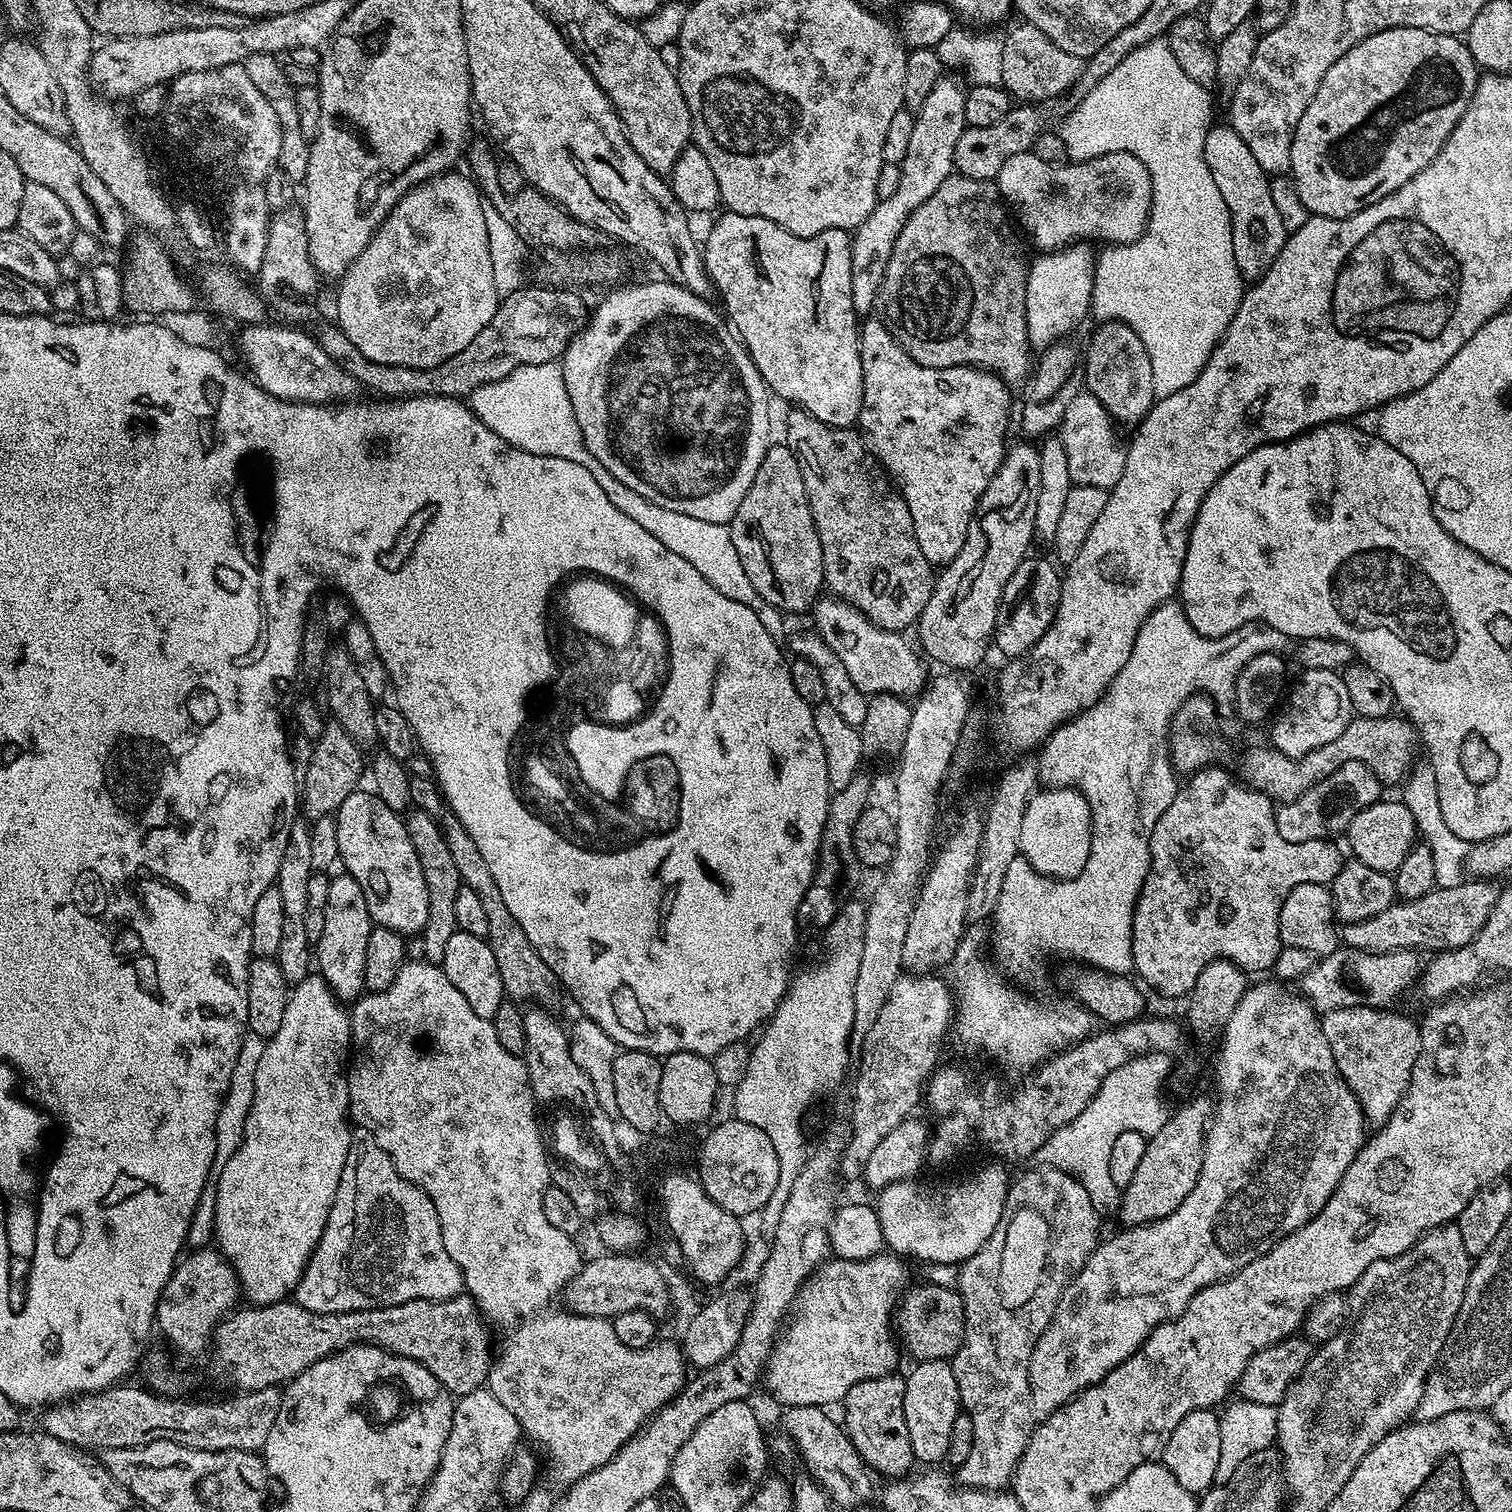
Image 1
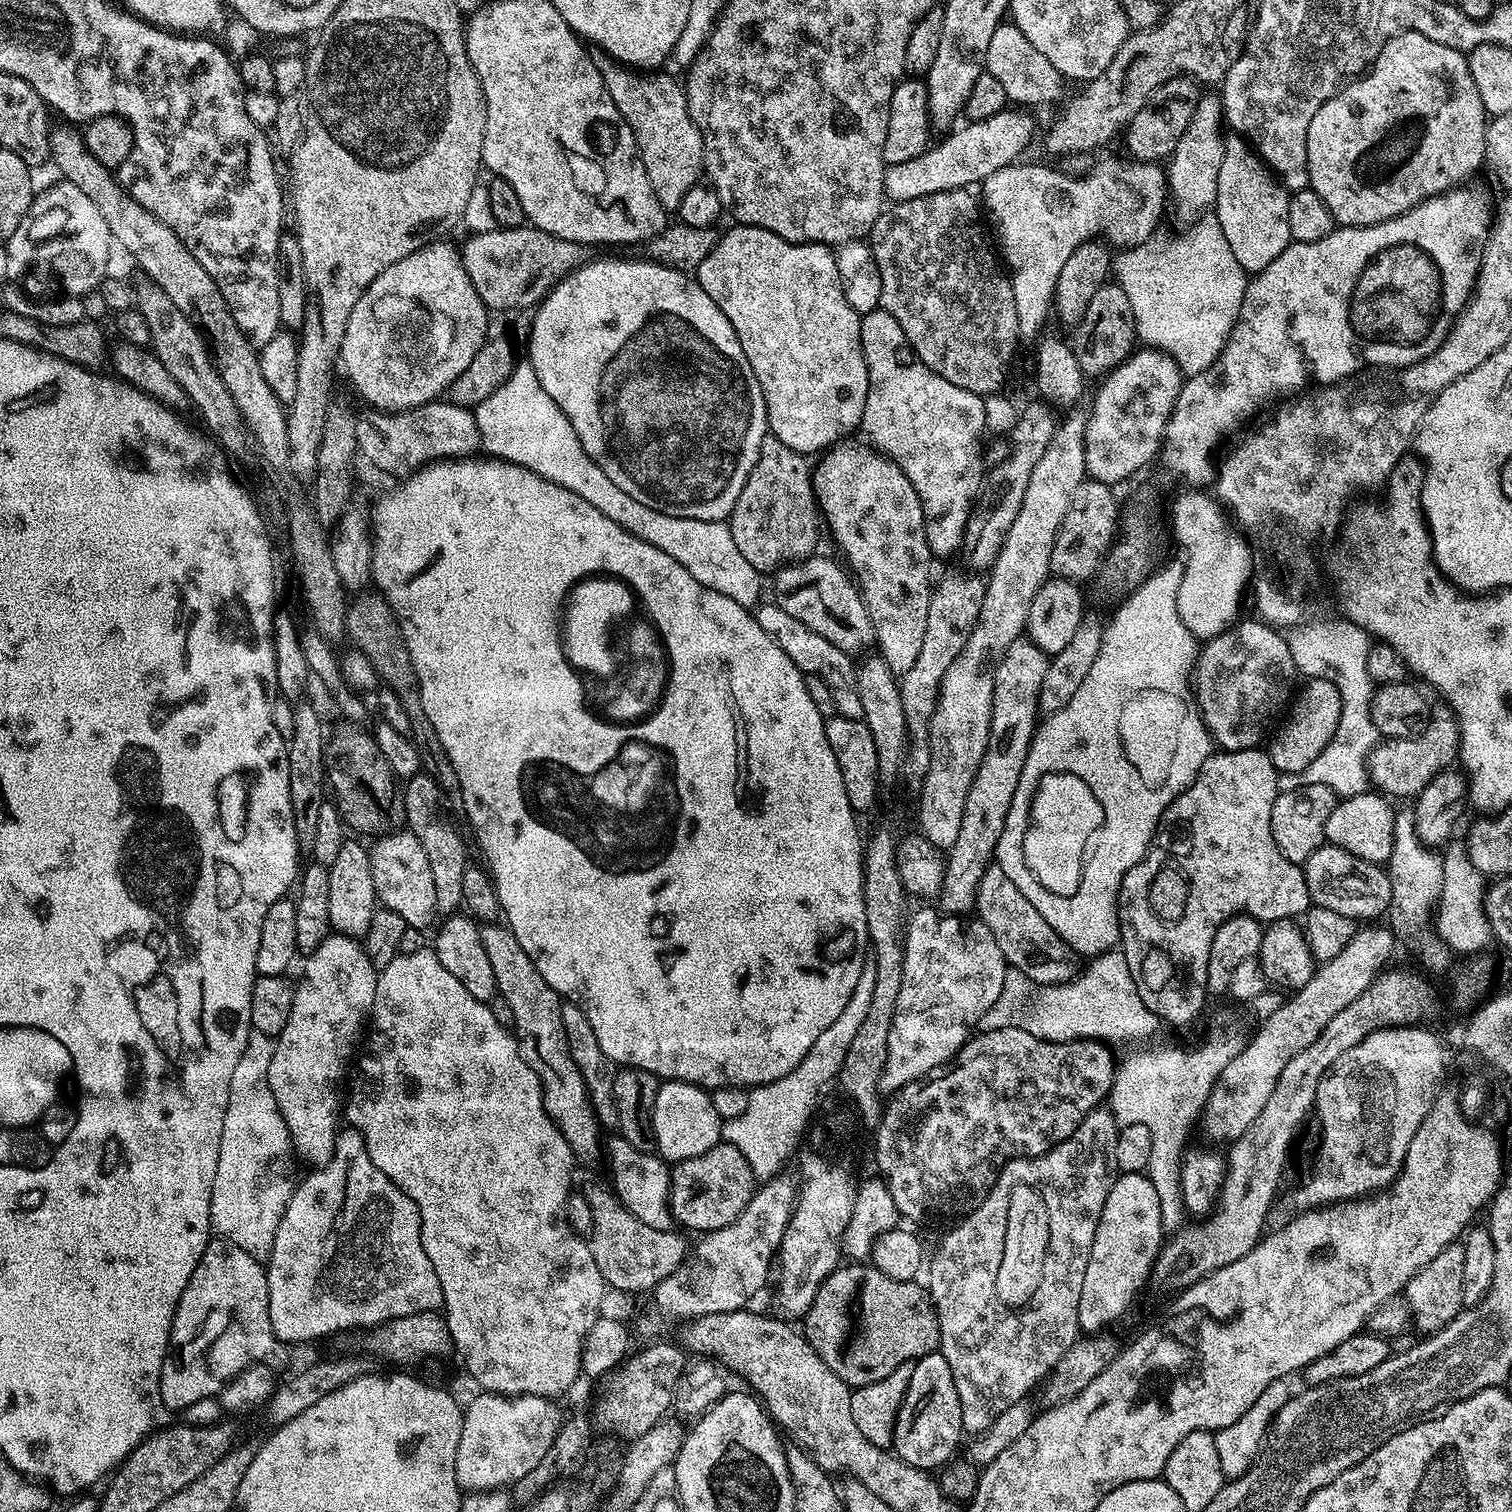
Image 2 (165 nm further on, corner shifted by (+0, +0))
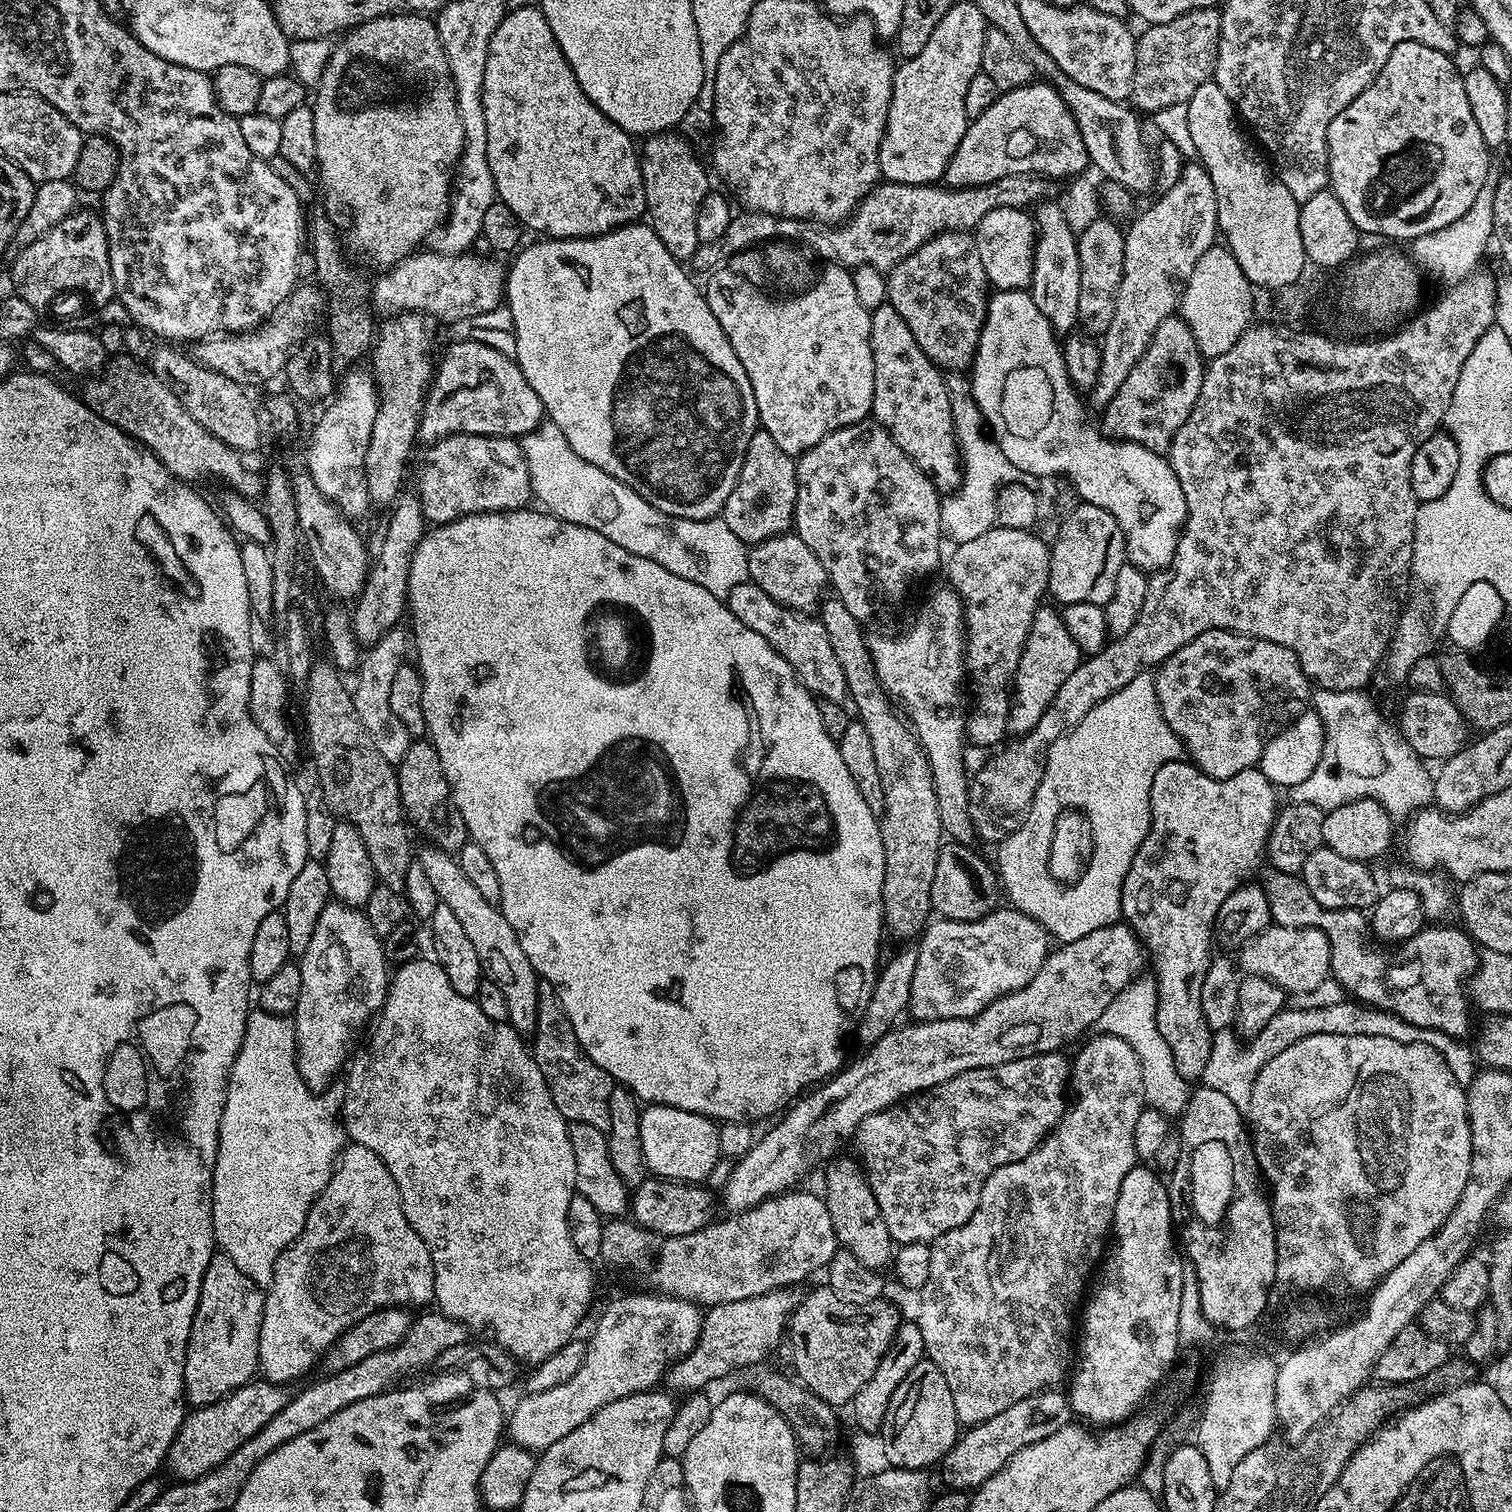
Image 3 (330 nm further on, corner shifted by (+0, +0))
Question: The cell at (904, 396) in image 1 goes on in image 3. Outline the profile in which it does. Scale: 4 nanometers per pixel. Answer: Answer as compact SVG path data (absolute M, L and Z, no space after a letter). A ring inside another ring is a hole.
M881 302L870 315L870 342L872 343L872 357L874 358L874 394L872 395L871 419L881 424L898 442L898 446L929 478L936 491L941 494L952 492L960 485L962 461L960 449L956 446L956 433L952 427L950 414L950 398L947 397L945 373L937 368L936 363L924 353L914 342L914 334L910 334L910 326L902 322L902 314L894 310L894 306Z

